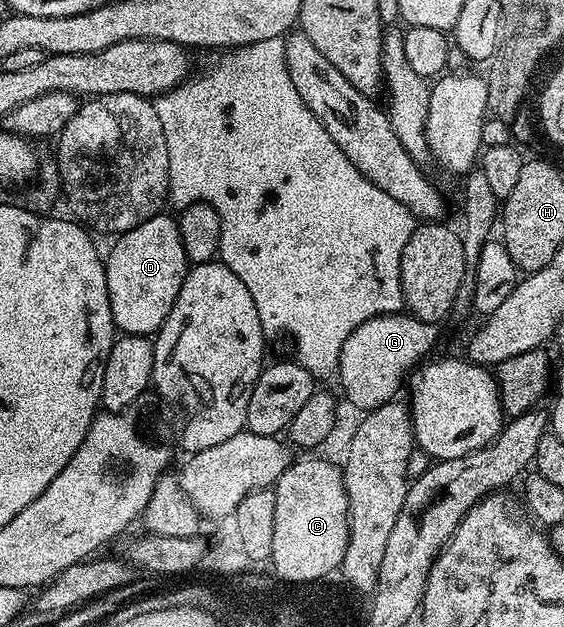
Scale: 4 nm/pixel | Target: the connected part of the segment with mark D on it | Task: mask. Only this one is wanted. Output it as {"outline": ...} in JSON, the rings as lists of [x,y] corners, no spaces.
{"outline":[[[168,213],[156,215],[143,221],[143,225],[135,225],[135,229],[116,236],[112,243],[113,248],[109,255],[107,251],[104,261],[114,328],[127,335],[152,336],[163,325],[163,321],[167,321],[167,313],[171,313],[171,305],[175,305],[175,297],[179,297],[179,289],[183,289],[185,275],[191,266],[183,253],[183,237],[179,237],[177,220]]]}

